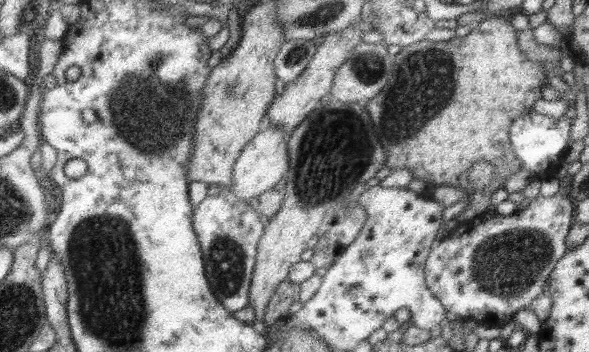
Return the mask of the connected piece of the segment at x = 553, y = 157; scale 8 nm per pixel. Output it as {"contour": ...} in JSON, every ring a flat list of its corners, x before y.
{"contour":[[534,111,516,117,509,128,509,141,511,150,520,162,519,169,532,171,538,180,546,177,557,178,559,164,564,160,569,145,571,122,565,115,559,119,552,119,548,115,539,115]]}

